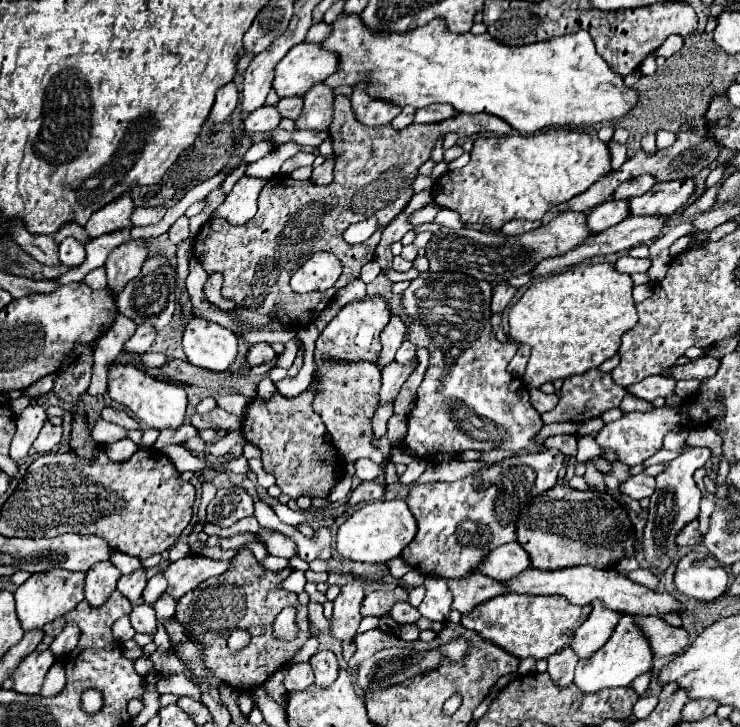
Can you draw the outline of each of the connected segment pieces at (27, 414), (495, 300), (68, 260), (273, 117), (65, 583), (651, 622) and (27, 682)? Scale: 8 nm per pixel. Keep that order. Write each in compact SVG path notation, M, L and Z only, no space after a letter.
M30 405L18 415L18 429L10 443L10 459L20 461L28 455L38 431L46 423L46 409L42 405Z
M496 285L492 291L492 311L494 313L504 311L504 307L512 301L514 293L516 293L516 289L510 285Z
M66 237L66 239L60 243L60 261L62 261L66 267L78 267L84 259L86 259L84 245L78 243L74 237Z
M264 105L264 107L256 109L252 115L248 115L248 119L244 121L244 127L246 127L248 133L256 133L256 131L268 133L268 131L278 129L280 119L282 119L282 115L278 113L276 107L266 107Z
M48 569L32 575L26 583L22 583L16 593L16 613L24 631L42 629L46 623L56 617L66 615L84 599L84 573L66 571L66 569Z
M636 617L636 623L648 635L654 657L678 655L688 645L688 633L682 627L680 629L670 627L668 623L664 623L662 619L656 619L656 617Z
M32 651L22 661L12 673L12 691L22 693L22 695L38 695L44 683L44 677L48 669L54 665L54 655L50 651Z

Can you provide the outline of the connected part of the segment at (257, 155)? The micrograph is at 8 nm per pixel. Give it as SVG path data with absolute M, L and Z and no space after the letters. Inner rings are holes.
M268 140L254 143L245 153L243 159L236 165L236 167L244 163L250 164L263 158L273 150L272 145L274 145L273 141Z

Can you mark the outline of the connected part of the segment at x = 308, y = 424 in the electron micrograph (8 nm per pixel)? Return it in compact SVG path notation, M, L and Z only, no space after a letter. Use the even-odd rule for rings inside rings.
M312 379L310 387L294 399L282 397L280 393L274 393L268 401L256 397L246 407L246 413L242 417L244 439L262 451L264 471L276 477L276 485L290 499L298 499L300 495L326 499L342 477L346 463L338 449L330 445L328 431L320 415L316 415L316 411L312 409L316 387L318 379Z

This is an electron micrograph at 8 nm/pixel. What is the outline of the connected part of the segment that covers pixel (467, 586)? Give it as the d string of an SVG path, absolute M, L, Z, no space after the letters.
M480 573L466 575L460 579L450 579L448 587L454 595L452 609L456 609L460 613L468 613L468 611L472 611L472 607L480 605L482 601L488 601L496 595L506 593L504 585L500 581L494 581Z

